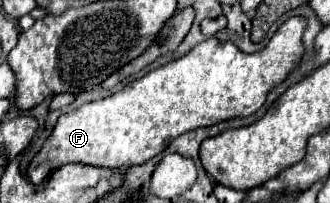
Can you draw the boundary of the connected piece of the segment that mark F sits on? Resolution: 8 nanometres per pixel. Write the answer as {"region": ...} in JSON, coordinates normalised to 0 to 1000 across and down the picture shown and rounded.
{"region":[[[921,84],[873,94],[782,261],[739,261],[697,202],[673,212],[636,182],[558,281],[461,340],[370,448],[188,567],[121,754],[109,754],[85,813],[91,892],[121,911],[164,833],[200,803],[327,833],[430,813],[491,754],[503,714],[564,645],[776,557],[800,517],[806,468],[848,419],[915,291],[921,143]]]}

